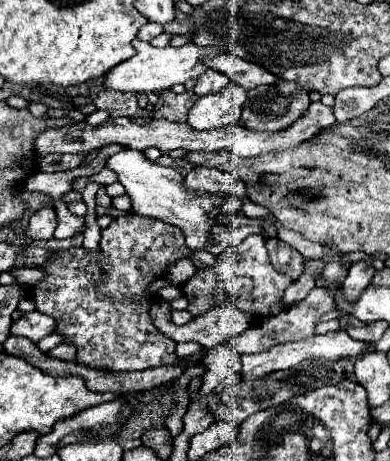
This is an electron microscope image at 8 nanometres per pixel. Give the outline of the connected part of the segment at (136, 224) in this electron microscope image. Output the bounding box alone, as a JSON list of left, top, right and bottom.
[32,213,194,371]

